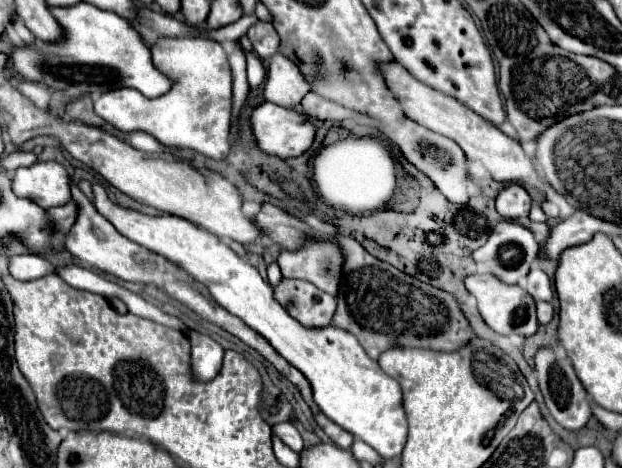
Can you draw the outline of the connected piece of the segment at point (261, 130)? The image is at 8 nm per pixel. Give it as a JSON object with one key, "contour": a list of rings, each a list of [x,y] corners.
{"contour":[[[265,102],[259,108],[255,108],[255,112],[251,114],[251,126],[253,126],[253,134],[257,138],[257,144],[263,152],[279,156],[279,158],[293,158],[293,156],[301,156],[305,150],[311,148],[313,140],[315,140],[315,124],[301,112],[293,110],[293,108],[285,108],[273,102]]]}

